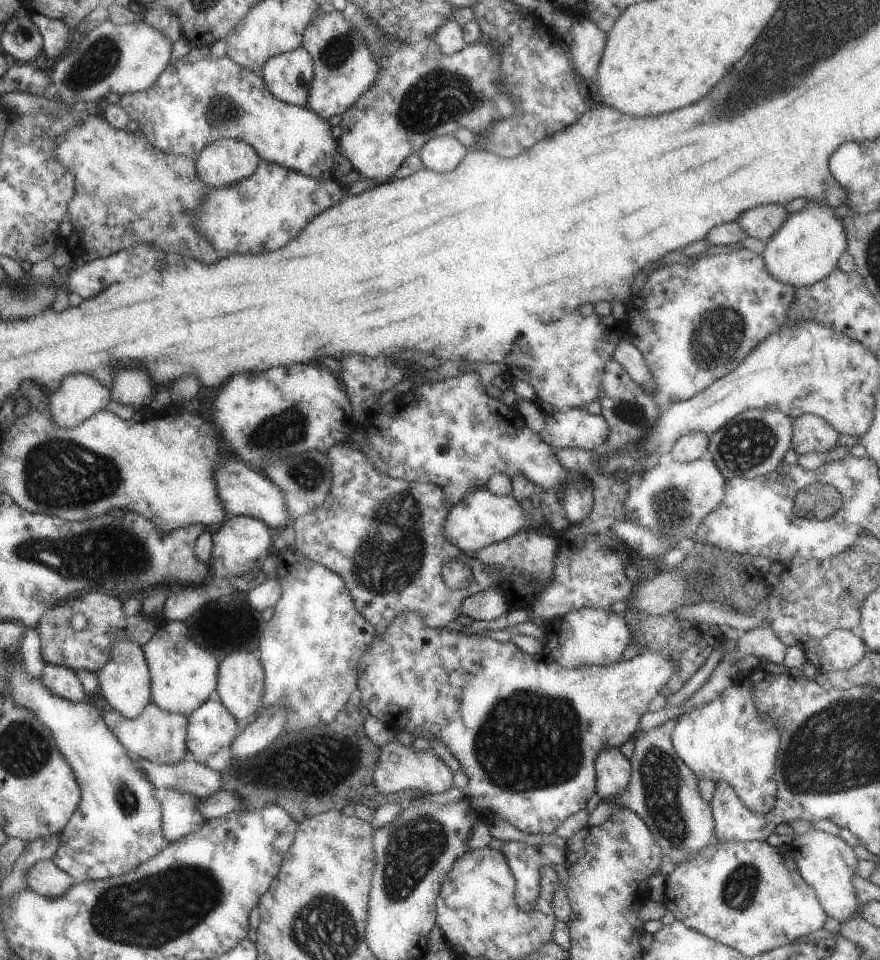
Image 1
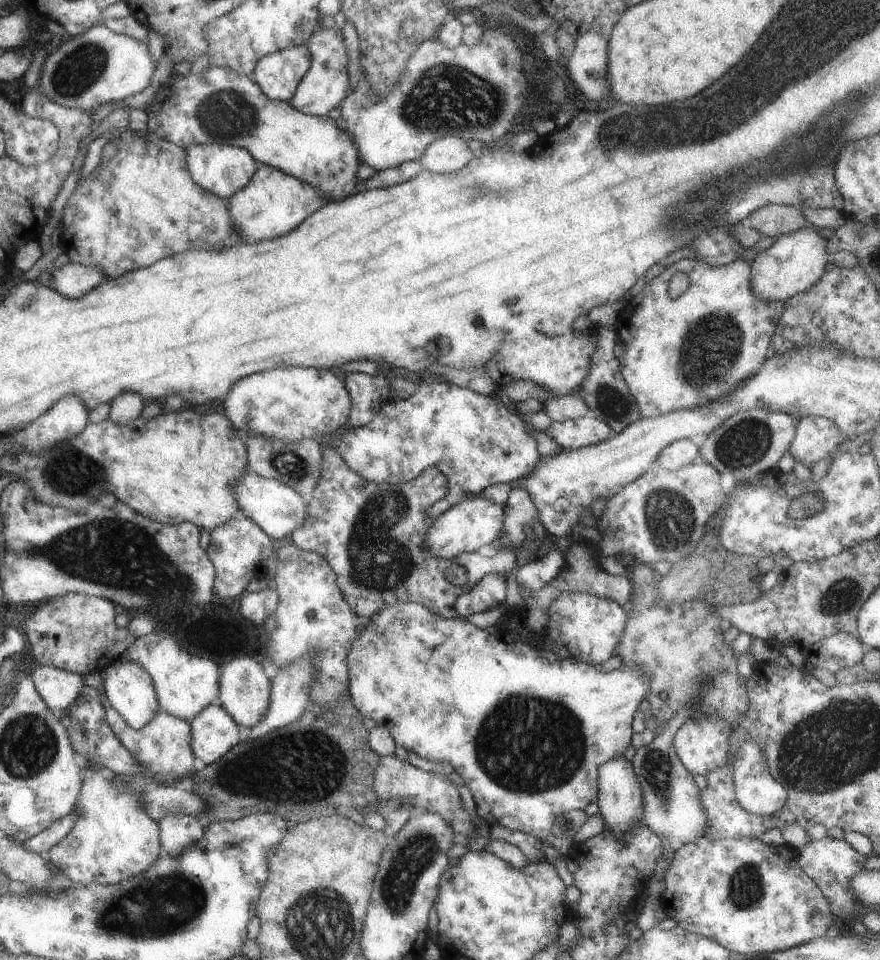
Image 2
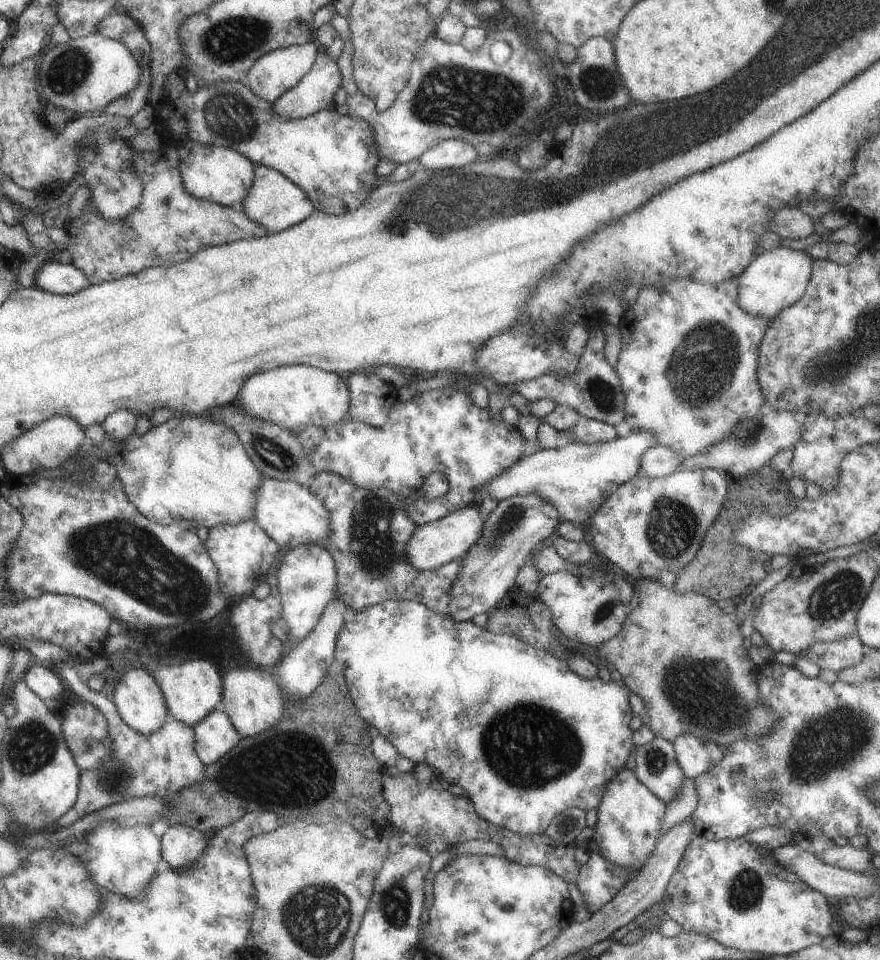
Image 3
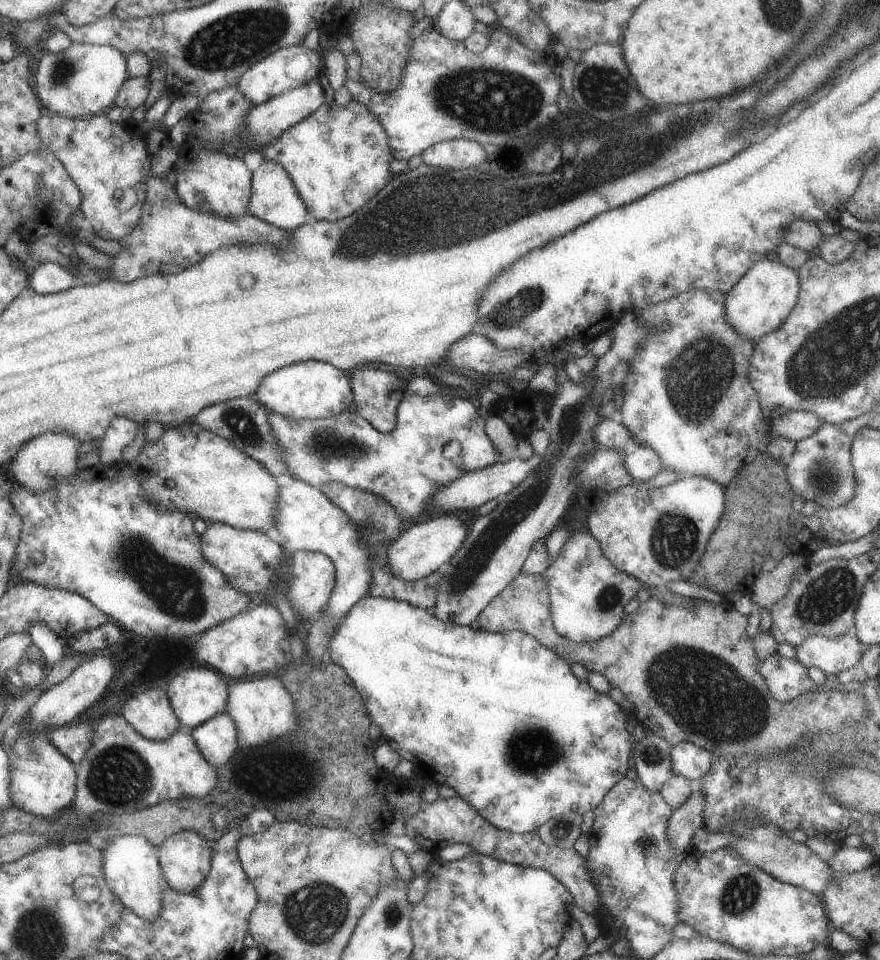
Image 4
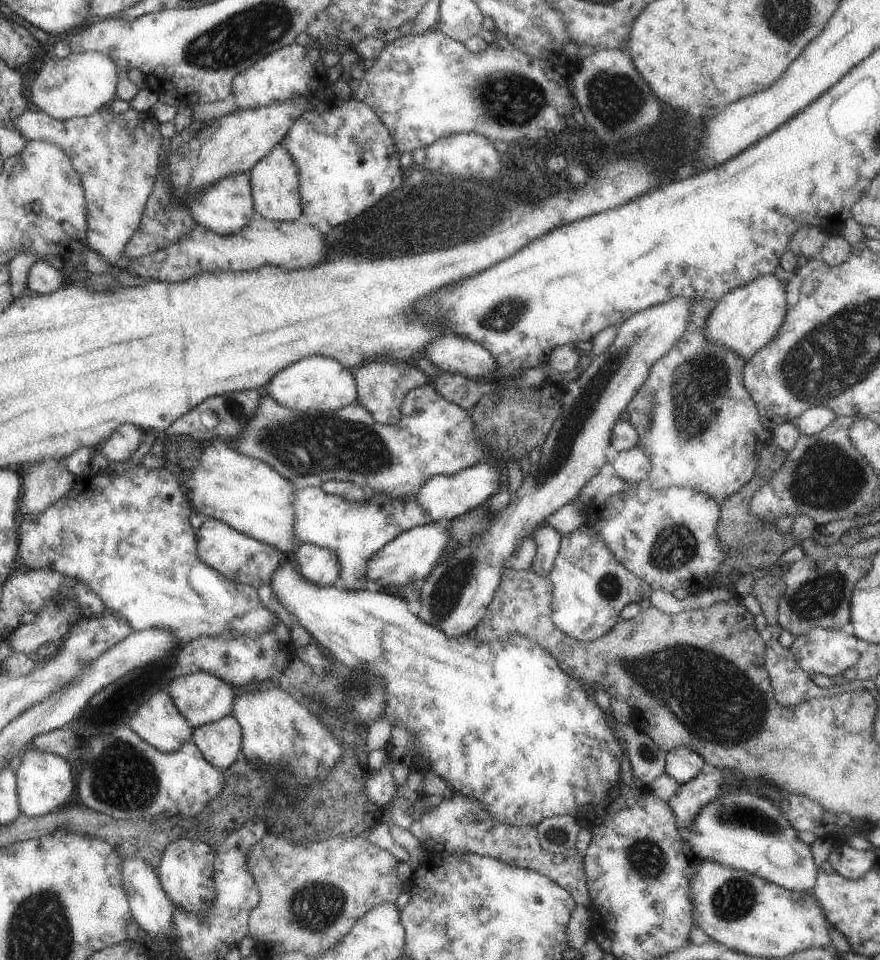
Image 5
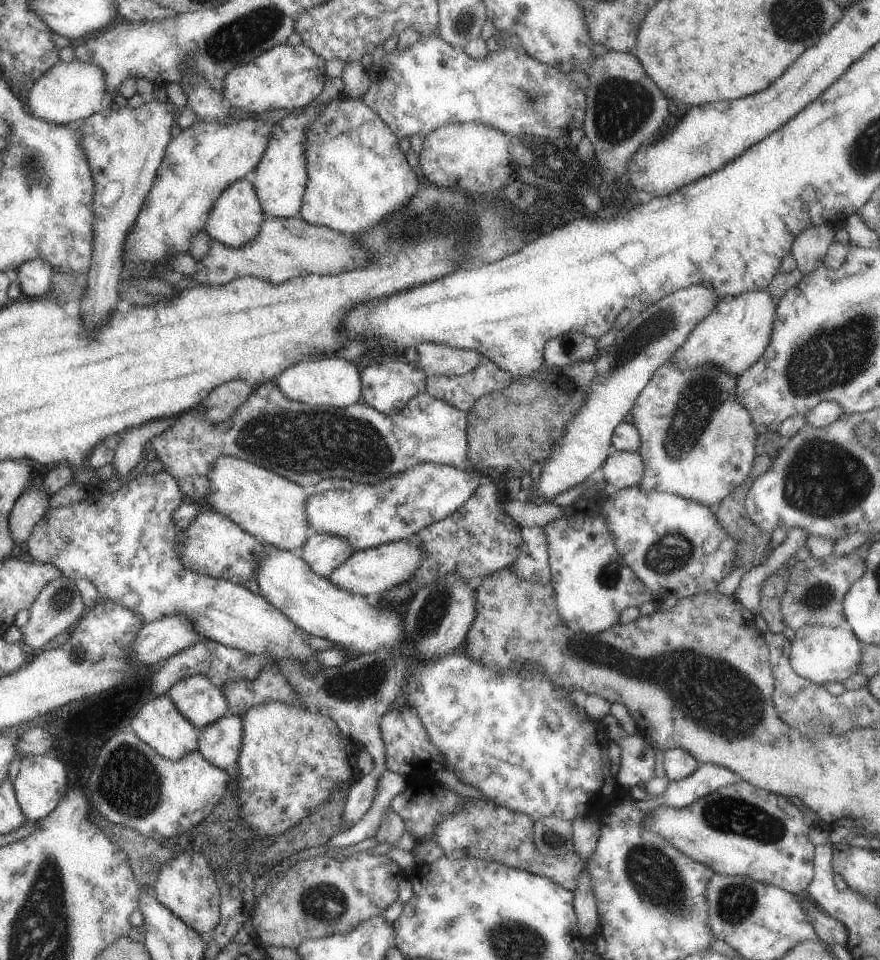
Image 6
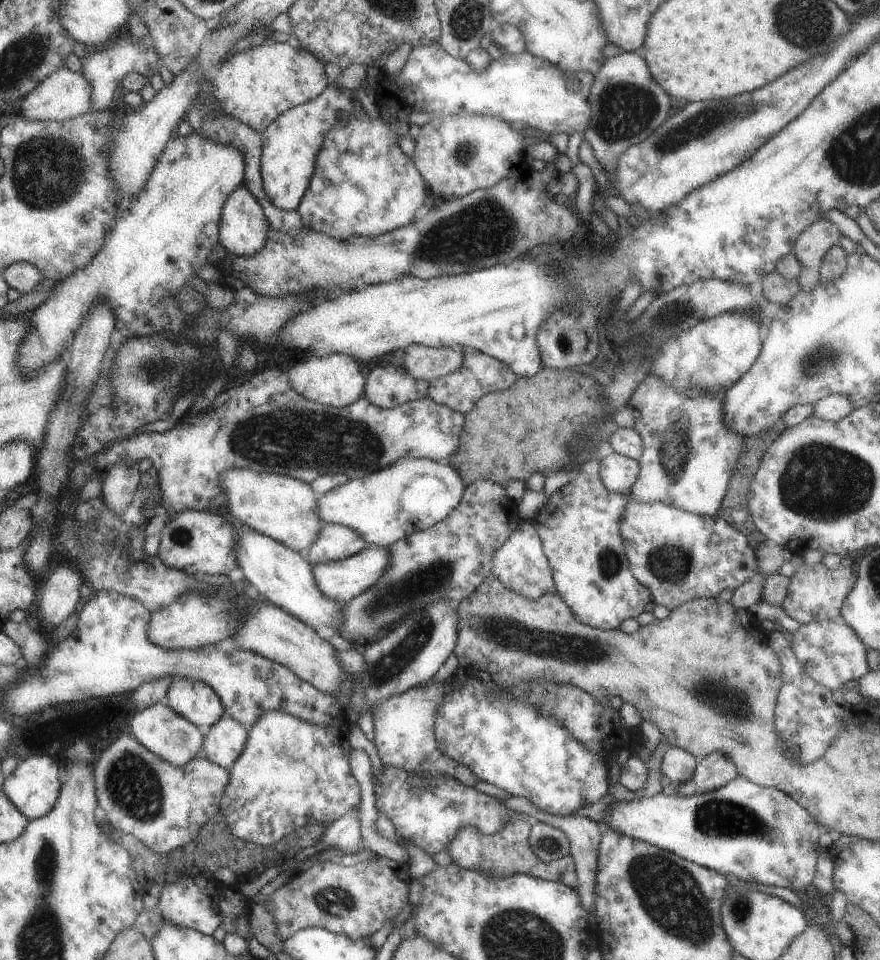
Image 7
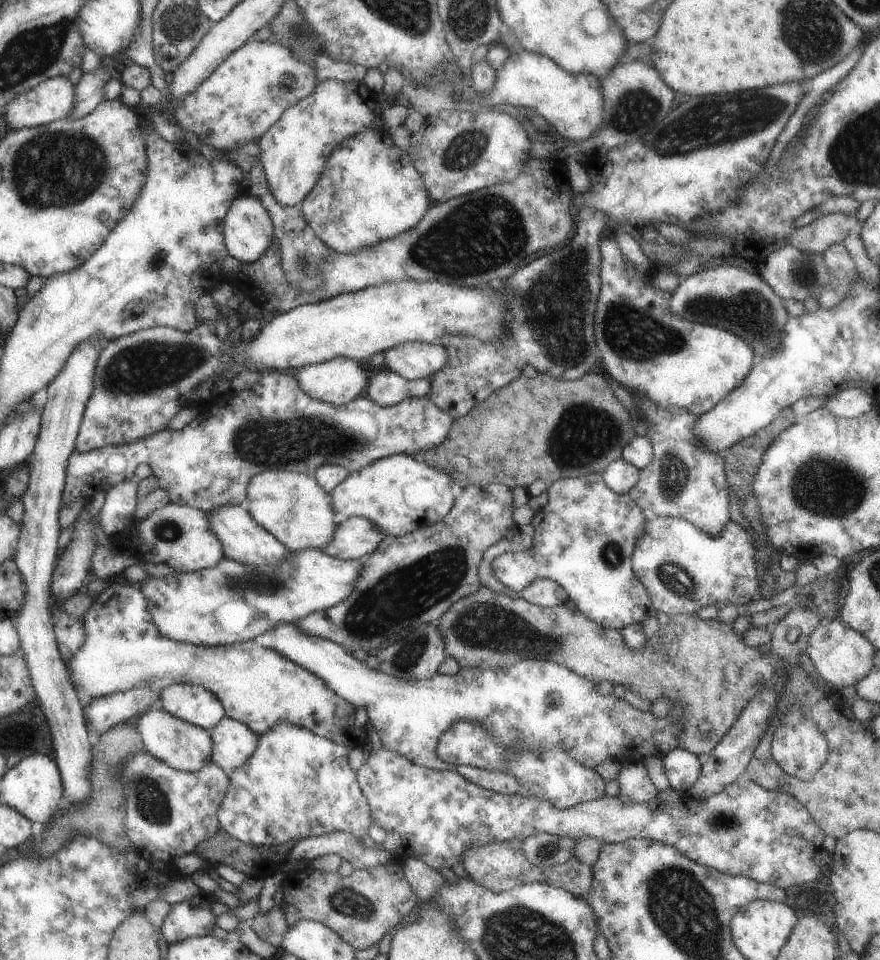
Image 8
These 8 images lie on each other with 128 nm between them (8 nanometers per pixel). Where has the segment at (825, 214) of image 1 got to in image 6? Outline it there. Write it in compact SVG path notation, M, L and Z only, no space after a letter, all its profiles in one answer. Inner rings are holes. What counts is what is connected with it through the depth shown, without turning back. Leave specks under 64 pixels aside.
M766 288L719 299L713 310L693 327L685 342L673 352L670 361L677 366L677 370L691 370L707 363L731 376L741 374L763 354L769 344L775 306Z

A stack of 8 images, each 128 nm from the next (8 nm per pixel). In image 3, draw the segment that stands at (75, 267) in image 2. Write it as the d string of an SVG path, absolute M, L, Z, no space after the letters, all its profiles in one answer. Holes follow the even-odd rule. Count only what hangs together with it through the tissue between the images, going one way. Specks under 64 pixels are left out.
M45 262L33 269L32 285L37 290L56 295L75 294L89 286L85 274L72 264Z

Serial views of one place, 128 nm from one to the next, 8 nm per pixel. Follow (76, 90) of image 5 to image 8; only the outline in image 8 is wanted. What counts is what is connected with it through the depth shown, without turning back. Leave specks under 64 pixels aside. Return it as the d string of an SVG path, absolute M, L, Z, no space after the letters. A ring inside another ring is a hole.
M56 76L17 94L3 108L4 130L21 130L21 128L46 125L53 120L67 117L75 100L73 92L75 92L75 87L66 76Z

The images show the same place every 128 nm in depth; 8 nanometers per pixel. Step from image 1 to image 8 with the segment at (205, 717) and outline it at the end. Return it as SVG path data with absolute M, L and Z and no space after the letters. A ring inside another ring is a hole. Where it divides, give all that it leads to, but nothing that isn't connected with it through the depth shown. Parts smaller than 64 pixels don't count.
M223 717L210 730L211 756L209 761L215 763L227 776L239 768L255 750L257 734L245 724Z

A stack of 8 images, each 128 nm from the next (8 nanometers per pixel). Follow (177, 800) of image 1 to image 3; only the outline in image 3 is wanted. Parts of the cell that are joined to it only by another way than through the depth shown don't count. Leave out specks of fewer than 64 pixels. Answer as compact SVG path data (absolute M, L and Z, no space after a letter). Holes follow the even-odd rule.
M171 824L160 838L161 864L171 870L185 870L203 854L207 837L189 825Z

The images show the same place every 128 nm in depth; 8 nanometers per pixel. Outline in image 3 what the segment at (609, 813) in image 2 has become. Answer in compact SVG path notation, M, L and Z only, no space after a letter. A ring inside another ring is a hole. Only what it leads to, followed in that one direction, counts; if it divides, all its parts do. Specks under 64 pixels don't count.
M623 767L605 784L605 792L596 806L596 822L589 841L594 847L590 850L597 852L606 862L627 868L631 877L635 876L655 848L665 807L664 802L655 798L636 779L633 771Z

